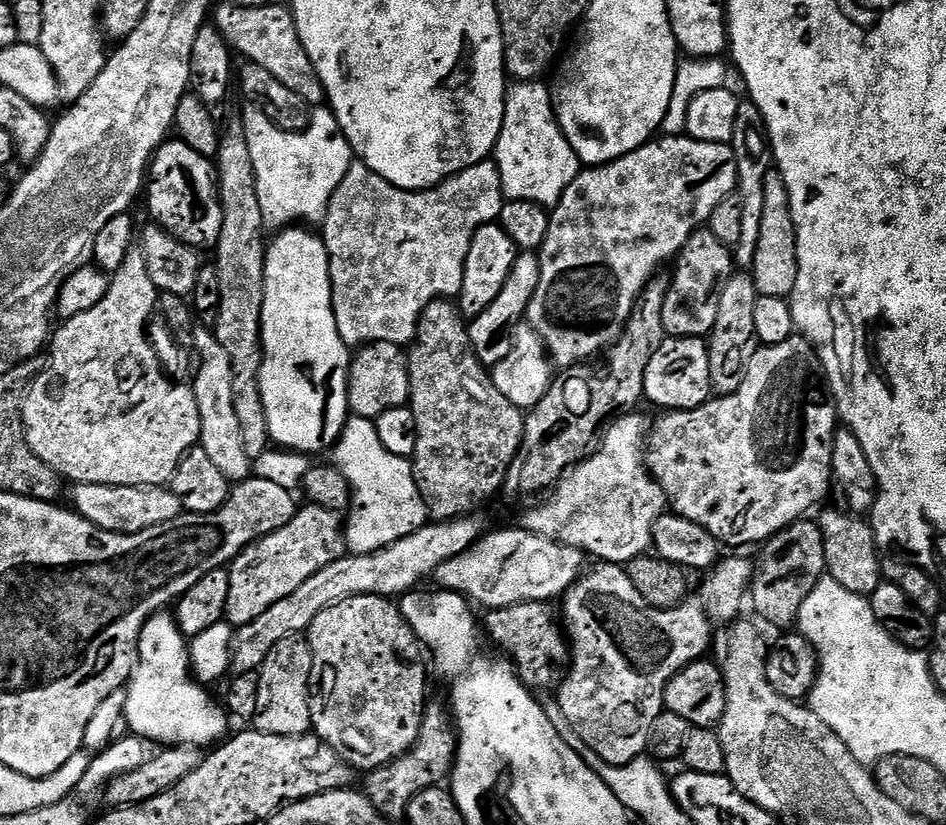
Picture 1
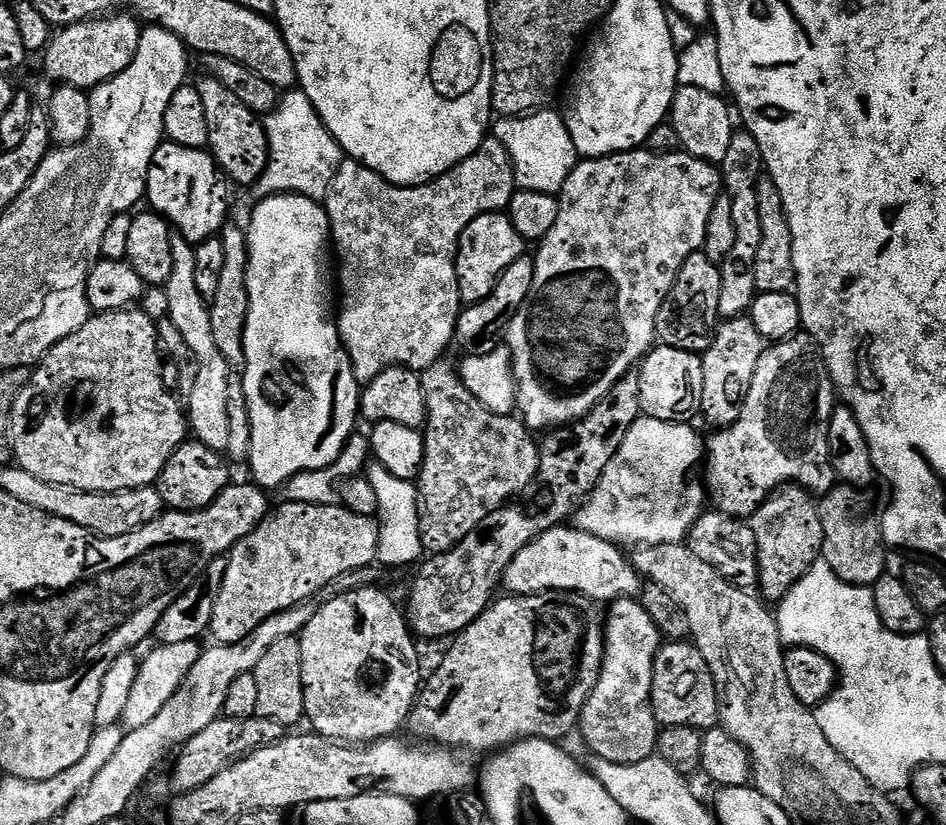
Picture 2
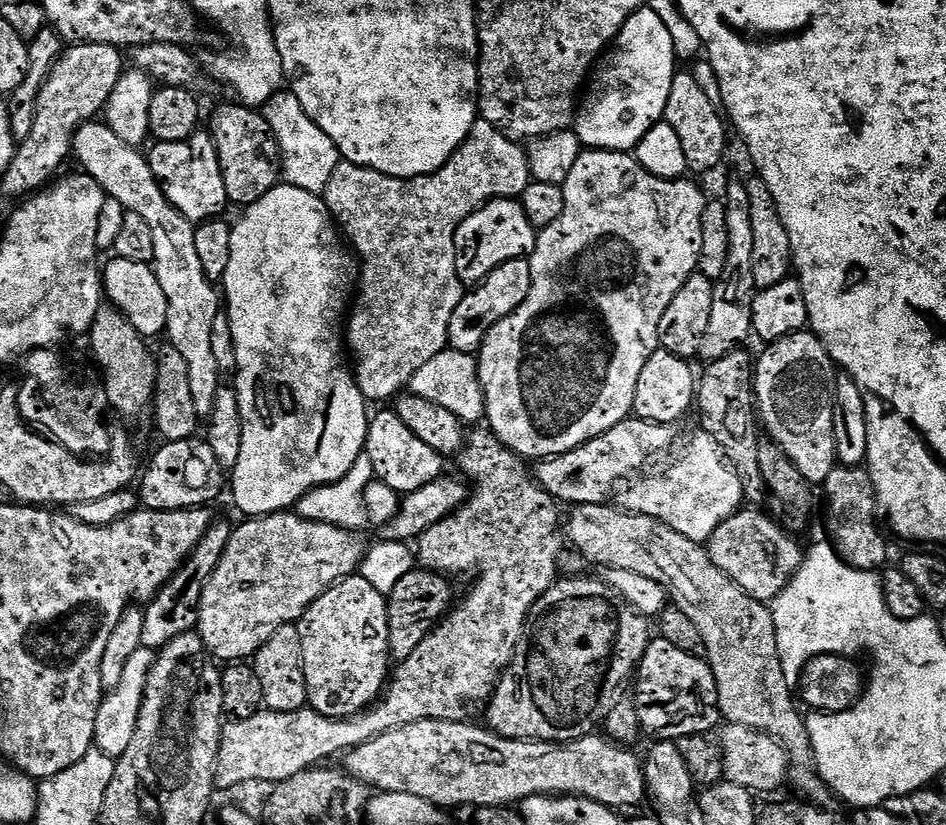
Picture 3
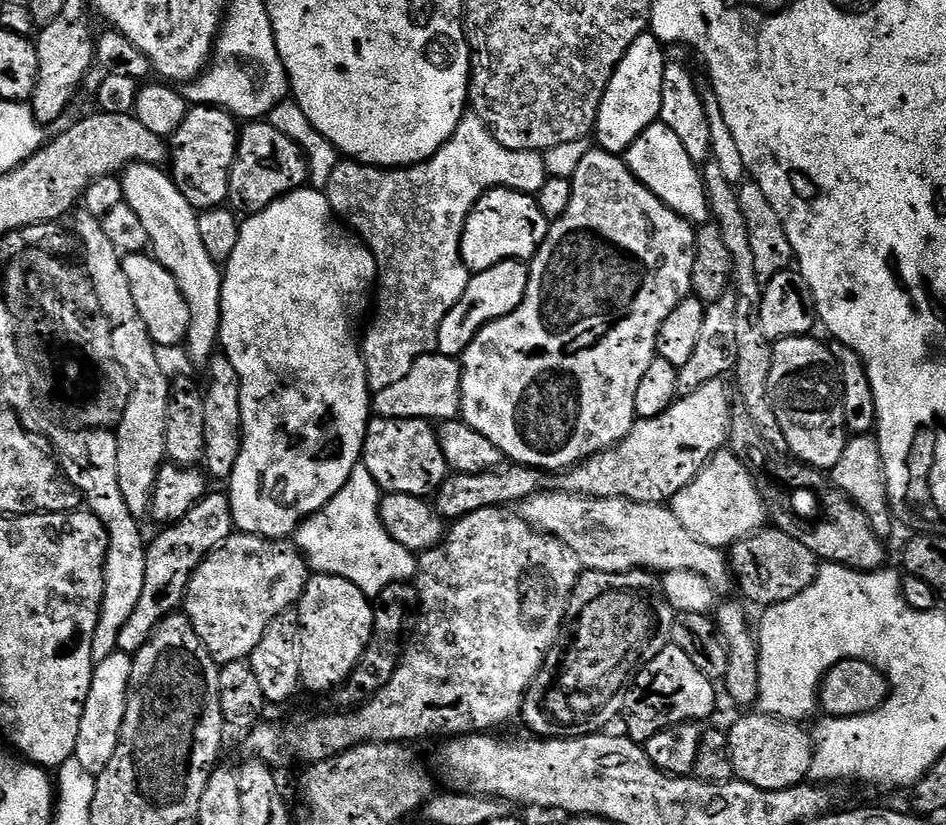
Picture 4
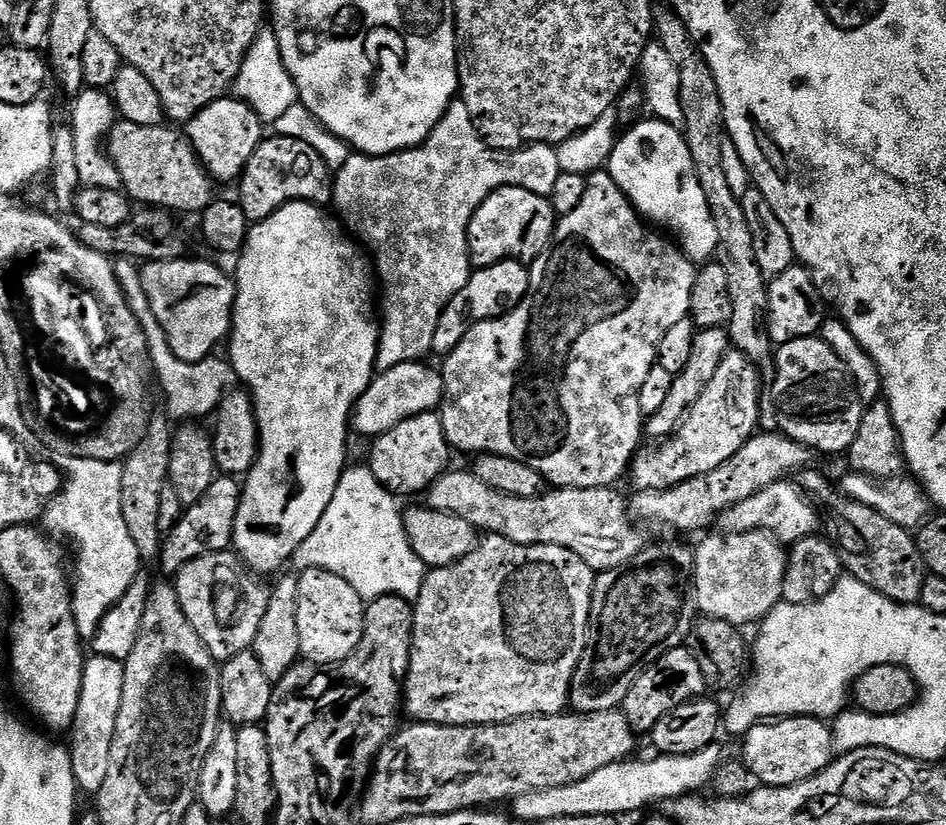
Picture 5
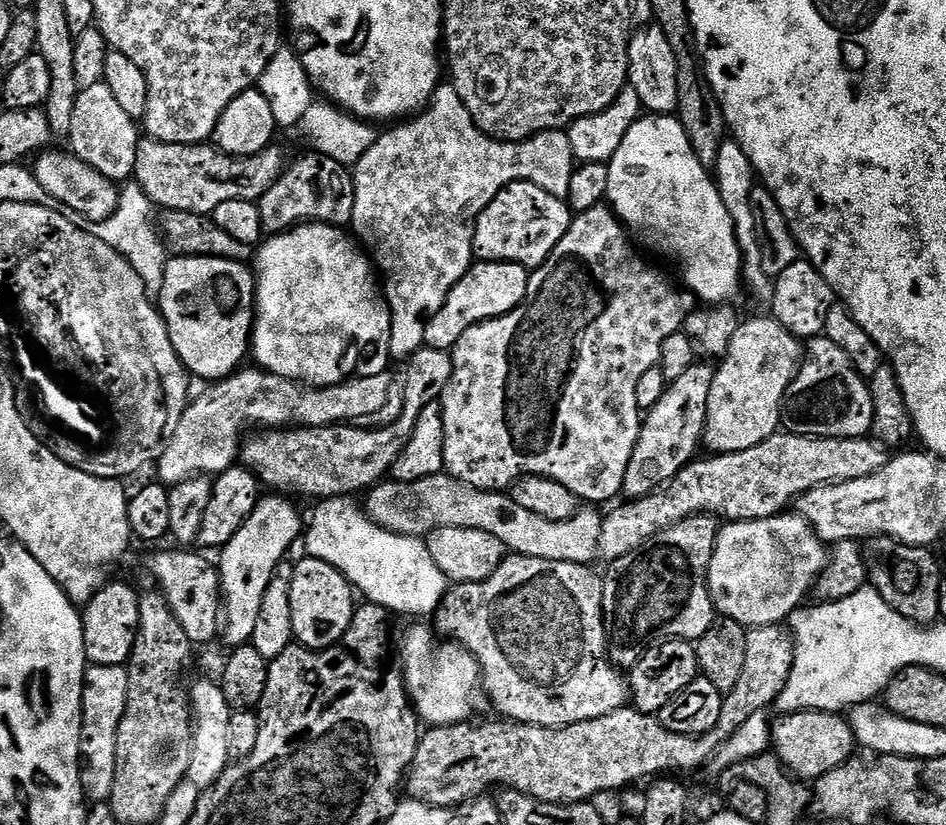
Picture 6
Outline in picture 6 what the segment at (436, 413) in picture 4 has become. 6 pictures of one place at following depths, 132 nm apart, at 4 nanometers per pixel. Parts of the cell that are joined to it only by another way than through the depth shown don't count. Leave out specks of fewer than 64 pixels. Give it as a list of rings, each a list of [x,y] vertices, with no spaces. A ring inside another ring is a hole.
[[[259,366],[251,367],[237,370],[222,380],[209,383],[205,393],[189,403],[178,426],[168,439],[166,450],[154,465],[155,471],[160,471],[159,483],[165,486],[181,484],[191,476],[219,474],[233,467],[237,463],[240,446],[246,433],[257,426],[264,430],[284,430],[289,426],[329,428],[332,424],[354,424],[358,428],[384,428],[394,423],[404,409],[404,385],[401,377],[392,376],[391,371],[377,376],[358,376],[342,384],[332,384],[328,388],[307,388],[297,381],[276,376],[273,372],[265,372]]]

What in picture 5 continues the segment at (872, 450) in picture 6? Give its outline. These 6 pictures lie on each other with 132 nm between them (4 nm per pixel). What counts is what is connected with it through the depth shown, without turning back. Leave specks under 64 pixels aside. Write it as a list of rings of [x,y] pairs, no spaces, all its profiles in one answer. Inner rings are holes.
[[[761,431],[759,434],[751,436],[742,446],[742,450],[738,450],[738,454],[734,454],[734,458],[722,462],[722,466],[718,466],[718,470],[710,470],[710,474],[690,478],[678,486],[667,488],[661,492],[636,492],[633,495],[634,498],[631,497],[630,500],[630,512],[637,521],[645,520],[648,524],[665,524],[666,527],[677,528],[680,532],[701,531],[700,533],[703,533],[708,530],[703,530],[703,528],[708,528],[711,524],[715,525],[727,508],[734,506],[738,502],[746,502],[746,498],[766,490],[766,486],[777,484],[778,481],[791,477],[797,472],[803,472],[805,468],[813,463],[812,459],[814,459],[812,449],[804,444],[790,439],[779,431]]]

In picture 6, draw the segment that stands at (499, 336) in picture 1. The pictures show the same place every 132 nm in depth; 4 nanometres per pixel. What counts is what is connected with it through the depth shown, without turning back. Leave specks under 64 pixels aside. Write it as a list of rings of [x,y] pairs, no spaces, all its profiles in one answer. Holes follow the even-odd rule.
[[[486,260],[473,263],[466,275],[460,279],[458,286],[450,290],[442,310],[428,320],[426,326],[427,347],[443,352],[451,352],[456,347],[458,338],[466,334],[475,324],[505,316],[514,311],[526,298],[529,269],[520,264],[505,264],[502,260]]]

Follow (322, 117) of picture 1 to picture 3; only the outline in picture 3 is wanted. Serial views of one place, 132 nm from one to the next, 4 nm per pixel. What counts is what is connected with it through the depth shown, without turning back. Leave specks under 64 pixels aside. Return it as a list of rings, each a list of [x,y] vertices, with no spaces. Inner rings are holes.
[[[281,90],[274,93],[264,105],[262,111],[274,138],[280,143],[280,167],[283,183],[294,186],[298,190],[306,190],[322,194],[330,182],[330,174],[334,174],[336,167],[342,163],[336,143],[302,110],[302,102],[291,90]]]

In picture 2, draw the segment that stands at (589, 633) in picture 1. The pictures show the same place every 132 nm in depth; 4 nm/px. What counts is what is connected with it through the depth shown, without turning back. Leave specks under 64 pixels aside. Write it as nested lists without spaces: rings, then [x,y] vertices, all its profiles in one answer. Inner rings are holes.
[[[621,598],[611,601],[609,612],[606,612],[606,623],[604,626],[604,661],[602,662],[602,670],[598,678],[598,686],[594,686],[594,694],[590,694],[590,698],[584,707],[584,713],[580,716],[578,725],[579,735],[584,735],[584,740],[589,744],[591,755],[601,756],[605,760],[612,763],[630,764],[642,762],[643,759],[648,759],[656,752],[656,741],[658,739],[658,725],[656,723],[656,715],[652,709],[652,674],[654,665],[660,655],[662,647],[662,635],[655,622],[650,618],[650,614],[644,609],[643,603],[636,598]]]

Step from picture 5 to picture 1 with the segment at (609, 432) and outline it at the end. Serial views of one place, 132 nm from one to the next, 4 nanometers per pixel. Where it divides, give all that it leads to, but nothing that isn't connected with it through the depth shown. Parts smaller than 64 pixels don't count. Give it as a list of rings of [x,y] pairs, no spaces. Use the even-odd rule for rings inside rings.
[[[681,134],[679,136],[664,136],[663,138],[653,138],[638,150],[626,154],[622,158],[612,160],[608,164],[598,164],[585,167],[566,186],[562,198],[551,209],[550,230],[546,234],[546,242],[538,250],[540,258],[540,277],[538,278],[538,290],[534,290],[534,298],[528,307],[527,323],[532,325],[532,329],[540,335],[540,340],[548,349],[548,355],[553,365],[567,370],[573,366],[579,366],[591,361],[591,356],[607,353],[608,349],[615,344],[616,339],[623,334],[626,322],[634,310],[636,300],[642,294],[642,290],[651,282],[653,276],[661,271],[660,264],[675,261],[680,255],[682,246],[690,238],[690,234],[698,228],[703,228],[708,223],[710,214],[714,214],[714,206],[722,202],[726,197],[733,195],[737,191],[736,182],[736,159],[731,144],[719,144],[718,142],[702,142],[695,140],[693,136]]]

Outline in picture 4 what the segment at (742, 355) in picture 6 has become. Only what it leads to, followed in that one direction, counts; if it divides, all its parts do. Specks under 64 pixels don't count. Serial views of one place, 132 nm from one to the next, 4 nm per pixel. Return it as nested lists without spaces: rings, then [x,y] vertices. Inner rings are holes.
[[[723,379],[706,382],[698,390],[681,395],[662,414],[645,420],[637,419],[635,426],[613,448],[605,452],[595,452],[580,463],[559,472],[545,472],[543,468],[531,468],[525,464],[505,463],[492,472],[482,474],[462,474],[457,472],[434,493],[434,509],[444,522],[455,522],[466,514],[477,512],[483,508],[499,508],[514,506],[520,501],[530,498],[539,492],[565,492],[571,496],[589,496],[590,498],[618,498],[633,500],[639,504],[667,505],[687,484],[706,467],[714,453],[721,451],[728,442],[728,427],[732,421],[733,397],[728,397],[728,388]]]

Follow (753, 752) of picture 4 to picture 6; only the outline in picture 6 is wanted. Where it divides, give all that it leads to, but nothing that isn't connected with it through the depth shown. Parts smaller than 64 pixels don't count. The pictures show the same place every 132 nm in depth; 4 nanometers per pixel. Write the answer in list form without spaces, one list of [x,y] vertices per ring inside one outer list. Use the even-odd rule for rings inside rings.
[[[790,712],[779,717],[780,721],[775,721],[775,724],[772,727],[772,742],[770,745],[771,751],[783,762],[785,768],[788,769],[789,772],[792,773],[793,776],[796,777],[797,780],[801,782],[815,782],[820,779],[821,776],[825,776],[826,774],[830,774],[830,770],[834,770],[838,766],[842,766],[847,760],[853,759],[854,753],[852,751],[857,751],[858,745],[856,743],[856,734],[851,723],[848,724],[843,719],[845,718],[843,715],[837,714],[835,712]]]

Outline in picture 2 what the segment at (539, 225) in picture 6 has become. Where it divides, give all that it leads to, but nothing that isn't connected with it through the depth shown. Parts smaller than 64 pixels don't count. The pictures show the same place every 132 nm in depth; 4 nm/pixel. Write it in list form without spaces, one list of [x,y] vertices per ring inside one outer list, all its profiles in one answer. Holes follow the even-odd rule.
[[[504,212],[482,214],[466,226],[460,239],[460,249],[456,255],[458,270],[458,290],[465,305],[477,304],[486,298],[498,286],[502,274],[518,257],[525,255],[526,242],[522,234],[514,228],[514,222]]]

